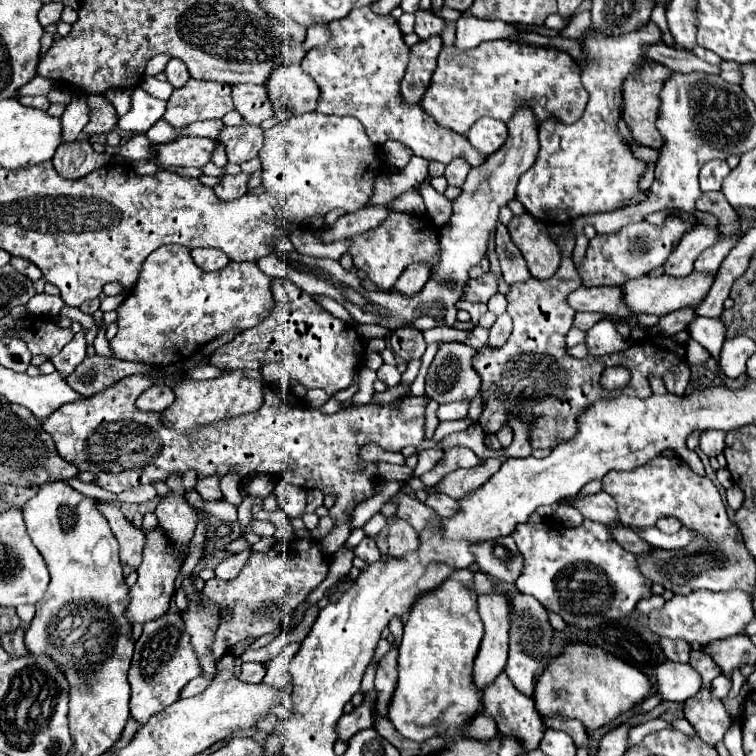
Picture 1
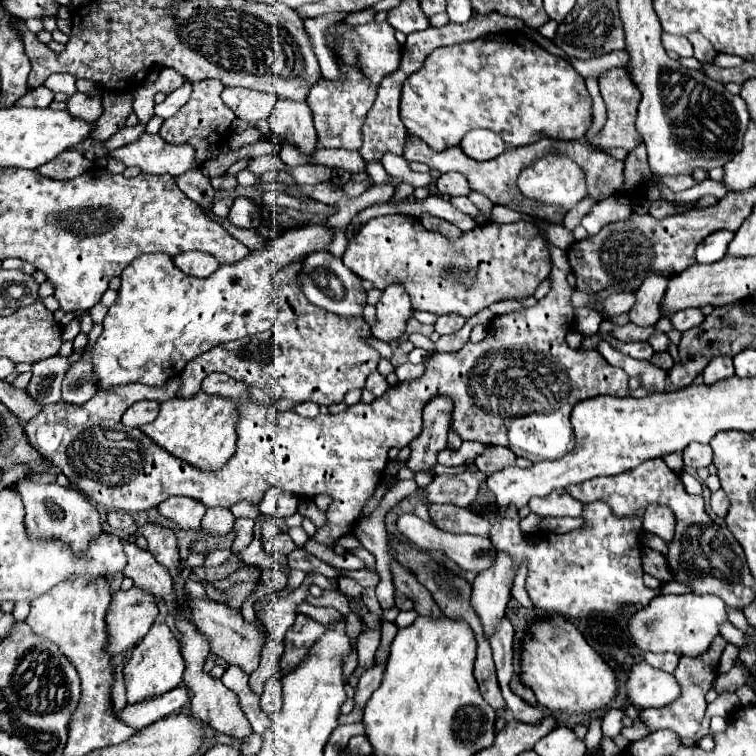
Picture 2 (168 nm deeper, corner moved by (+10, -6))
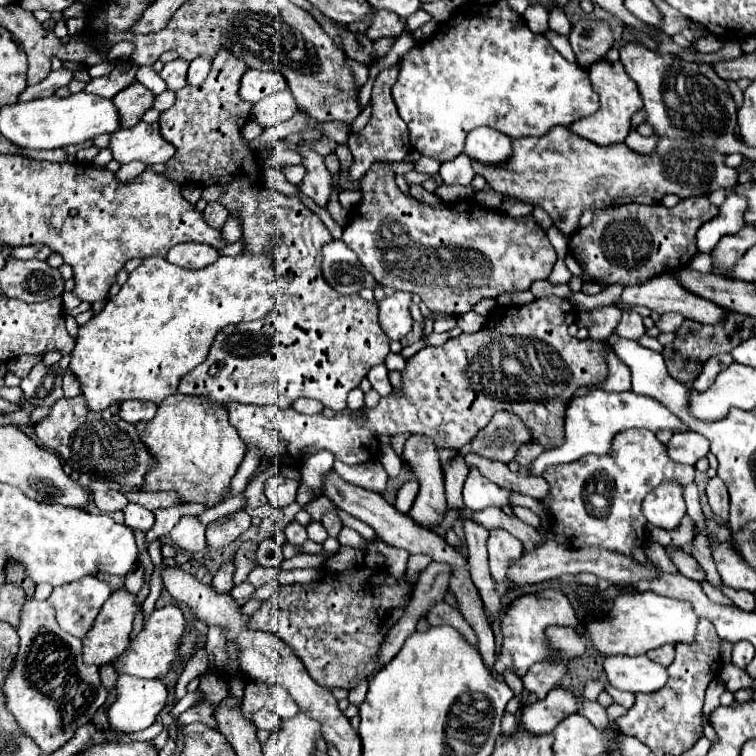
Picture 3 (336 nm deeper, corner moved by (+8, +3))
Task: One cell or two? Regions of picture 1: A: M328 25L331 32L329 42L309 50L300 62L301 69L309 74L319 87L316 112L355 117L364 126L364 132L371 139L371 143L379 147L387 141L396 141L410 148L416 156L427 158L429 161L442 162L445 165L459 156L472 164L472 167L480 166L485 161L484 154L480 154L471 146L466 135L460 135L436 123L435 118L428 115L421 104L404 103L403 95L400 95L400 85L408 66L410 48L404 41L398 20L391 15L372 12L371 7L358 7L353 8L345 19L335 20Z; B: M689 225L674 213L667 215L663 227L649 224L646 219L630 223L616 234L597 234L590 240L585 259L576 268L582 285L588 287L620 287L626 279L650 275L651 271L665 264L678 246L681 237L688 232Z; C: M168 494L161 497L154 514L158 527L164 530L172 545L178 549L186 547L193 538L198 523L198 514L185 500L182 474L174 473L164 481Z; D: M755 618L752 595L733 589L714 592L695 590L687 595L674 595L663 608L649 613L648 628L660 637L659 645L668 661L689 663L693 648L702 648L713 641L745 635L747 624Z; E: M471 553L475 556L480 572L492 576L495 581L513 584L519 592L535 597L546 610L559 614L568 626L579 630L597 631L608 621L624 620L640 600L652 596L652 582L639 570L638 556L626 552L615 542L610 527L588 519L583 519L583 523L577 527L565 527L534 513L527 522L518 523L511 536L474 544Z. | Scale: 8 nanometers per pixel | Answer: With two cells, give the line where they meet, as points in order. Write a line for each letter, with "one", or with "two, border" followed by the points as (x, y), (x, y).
A: one
B: one
C: one
D: two, border (660, 637), (684, 639), (692, 648)
E: two, border (511, 536), (523, 556), (523, 569), (516, 578), (516, 585)

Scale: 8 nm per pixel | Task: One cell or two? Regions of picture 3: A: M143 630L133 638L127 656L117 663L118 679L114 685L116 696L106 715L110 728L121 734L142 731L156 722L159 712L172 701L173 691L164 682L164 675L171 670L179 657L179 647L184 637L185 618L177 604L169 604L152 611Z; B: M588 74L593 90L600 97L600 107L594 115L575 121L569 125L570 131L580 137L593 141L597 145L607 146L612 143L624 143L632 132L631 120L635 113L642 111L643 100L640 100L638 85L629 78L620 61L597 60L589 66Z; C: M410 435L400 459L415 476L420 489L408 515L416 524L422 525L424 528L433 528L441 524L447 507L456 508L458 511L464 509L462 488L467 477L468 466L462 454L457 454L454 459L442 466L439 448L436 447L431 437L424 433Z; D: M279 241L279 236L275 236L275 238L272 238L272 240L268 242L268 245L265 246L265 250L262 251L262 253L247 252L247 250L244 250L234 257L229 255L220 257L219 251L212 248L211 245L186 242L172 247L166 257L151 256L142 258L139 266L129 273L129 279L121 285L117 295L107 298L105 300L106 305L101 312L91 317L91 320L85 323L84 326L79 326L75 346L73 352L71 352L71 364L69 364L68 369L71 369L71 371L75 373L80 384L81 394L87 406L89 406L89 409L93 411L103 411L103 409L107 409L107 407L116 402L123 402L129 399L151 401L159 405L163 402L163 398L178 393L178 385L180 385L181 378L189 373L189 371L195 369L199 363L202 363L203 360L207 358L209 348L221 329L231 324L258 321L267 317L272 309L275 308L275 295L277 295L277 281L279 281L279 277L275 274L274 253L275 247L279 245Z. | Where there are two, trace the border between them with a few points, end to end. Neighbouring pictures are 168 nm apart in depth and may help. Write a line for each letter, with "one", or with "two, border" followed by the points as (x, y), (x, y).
A: two, border (118, 672), (127, 672), (144, 679), (157, 677), (162, 679)
B: one
C: two, border (443, 466), (445, 502), (448, 506)
D: two, border (219, 255), (212, 264), (196, 269), (178, 266), (165, 257)

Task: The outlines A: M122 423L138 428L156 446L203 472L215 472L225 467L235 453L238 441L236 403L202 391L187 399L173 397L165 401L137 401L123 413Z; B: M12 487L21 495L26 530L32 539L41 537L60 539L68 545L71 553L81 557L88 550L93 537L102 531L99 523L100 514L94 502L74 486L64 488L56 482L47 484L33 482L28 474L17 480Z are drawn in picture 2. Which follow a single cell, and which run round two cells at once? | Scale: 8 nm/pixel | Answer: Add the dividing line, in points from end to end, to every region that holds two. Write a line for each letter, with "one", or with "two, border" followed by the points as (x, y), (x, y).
A: two, border (160, 401), (156, 417), (138, 428)
B: one

